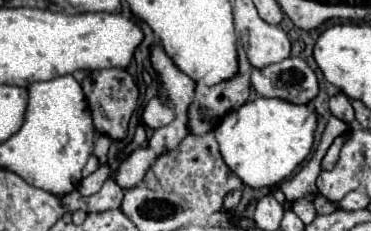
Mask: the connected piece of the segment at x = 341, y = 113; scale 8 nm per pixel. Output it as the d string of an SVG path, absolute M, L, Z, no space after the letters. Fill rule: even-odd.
M335 94L331 100L329 100L329 108L333 112L335 118L351 124L355 120L355 114L353 114L353 106L349 102L349 98L345 94Z

